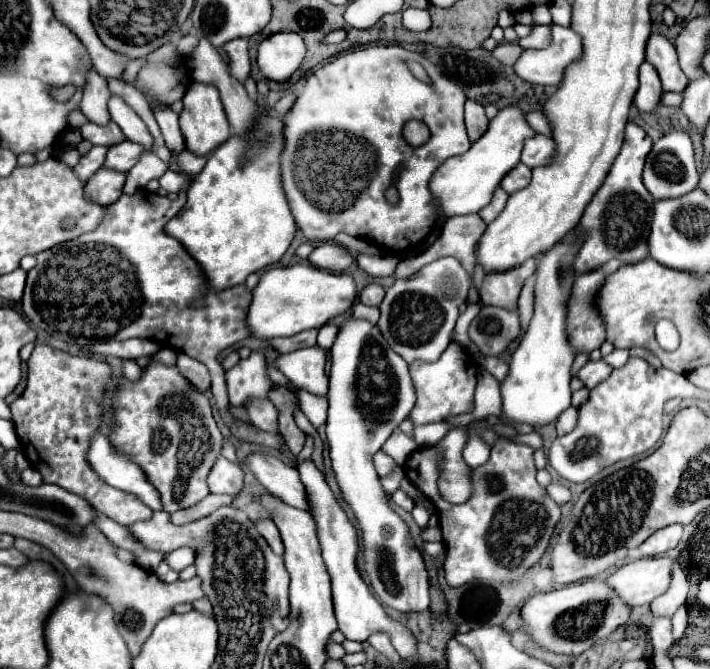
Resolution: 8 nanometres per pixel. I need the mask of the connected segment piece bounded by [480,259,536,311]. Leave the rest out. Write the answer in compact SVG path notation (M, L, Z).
M530 259L524 265L510 269L506 273L486 275L482 289L480 289L482 303L494 305L494 307L504 307L508 311L516 311L520 289L524 287L526 279L534 273L534 269L536 269L536 263L534 263L534 259Z

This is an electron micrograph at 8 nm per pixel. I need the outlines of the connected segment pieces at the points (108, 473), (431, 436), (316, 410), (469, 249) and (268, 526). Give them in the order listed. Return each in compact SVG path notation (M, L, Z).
M102 433L92 435L88 449L88 465L108 485L136 495L152 511L162 511L160 493L156 493L156 489L150 485L142 469L132 461L128 461L126 457L122 457L120 453L116 453Z
M426 423L426 425L416 425L414 427L414 441L416 445L422 449L424 445L436 445L440 441L440 437L444 437L446 431L450 431L452 427L446 423Z
M298 389L298 401L302 413L308 417L308 421L314 427L320 427L326 423L326 411L328 411L328 399L324 395L314 395L304 389Z
M474 213L474 215L464 215L464 217L450 217L442 231L440 237L418 257L414 259L406 259L398 265L394 277L396 279L406 279L414 273L418 273L424 265L432 263L438 257L456 257L462 267L468 271L468 275L472 277L474 273L474 265L476 265L476 257L474 257L474 245L480 239L480 235L484 233L486 223Z
M258 519L258 521L256 521L256 529L258 529L260 535L268 541L268 545L272 547L272 551L274 551L276 555L282 555L282 553L284 553L284 545L282 545L280 533L278 533L278 529L276 529L276 525L274 525L272 519Z

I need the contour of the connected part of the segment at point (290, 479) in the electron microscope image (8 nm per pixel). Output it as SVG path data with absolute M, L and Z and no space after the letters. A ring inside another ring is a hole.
M252 453L248 457L248 467L270 495L278 497L286 505L310 511L304 483L300 481L300 475L294 467L288 467L280 459L266 453Z

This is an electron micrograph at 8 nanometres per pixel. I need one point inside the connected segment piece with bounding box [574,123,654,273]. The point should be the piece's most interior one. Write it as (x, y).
(617, 220)

